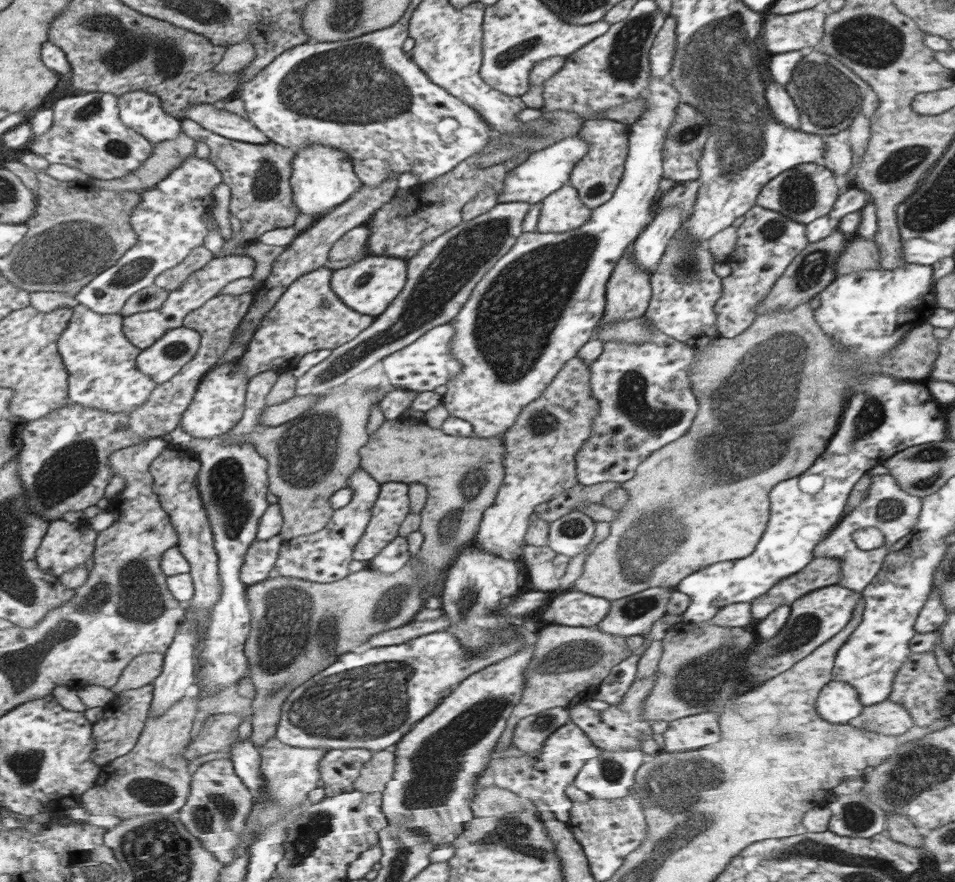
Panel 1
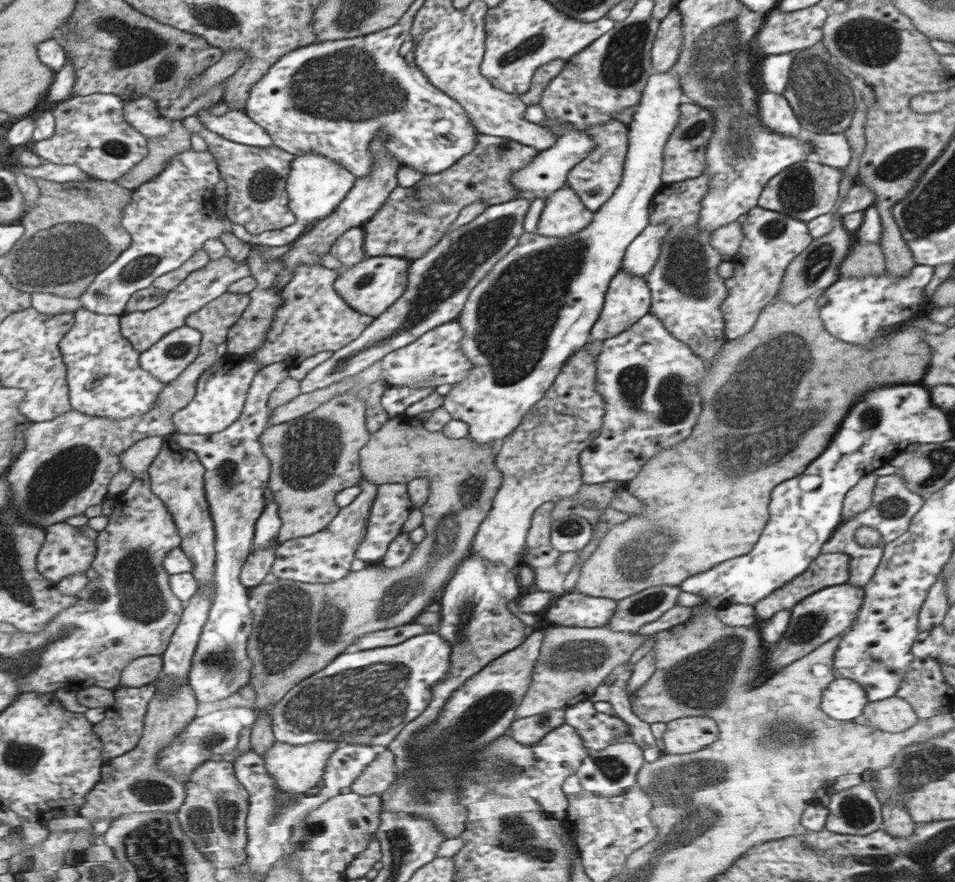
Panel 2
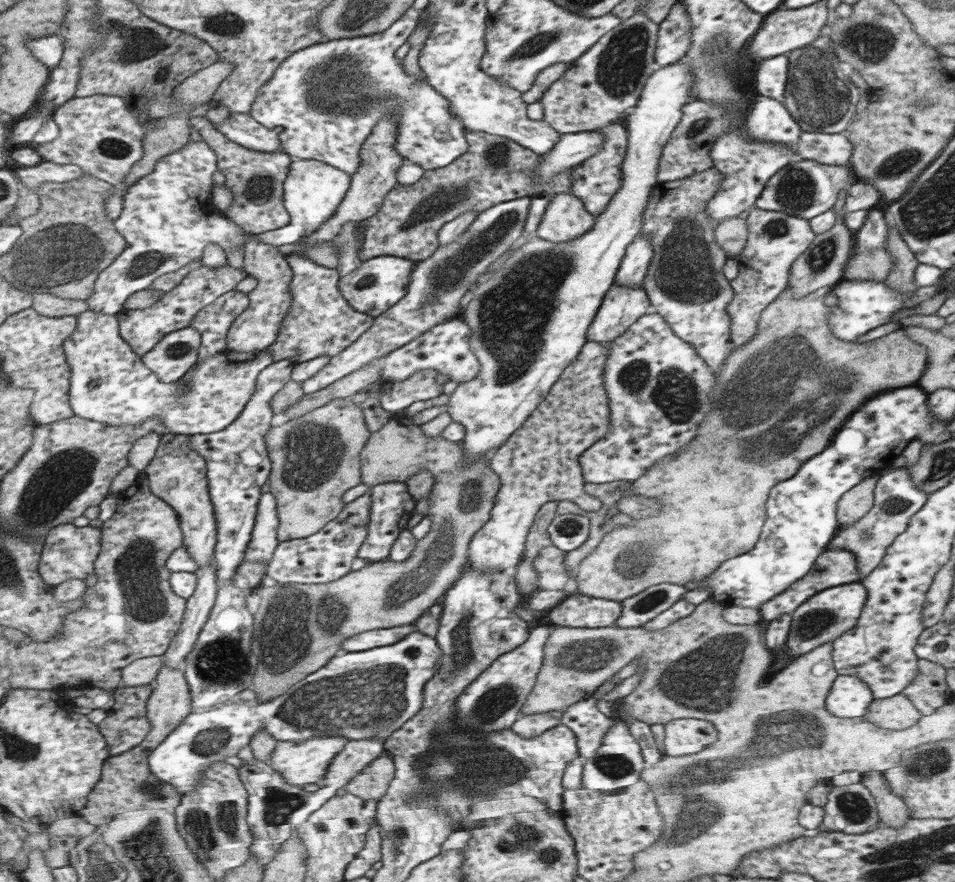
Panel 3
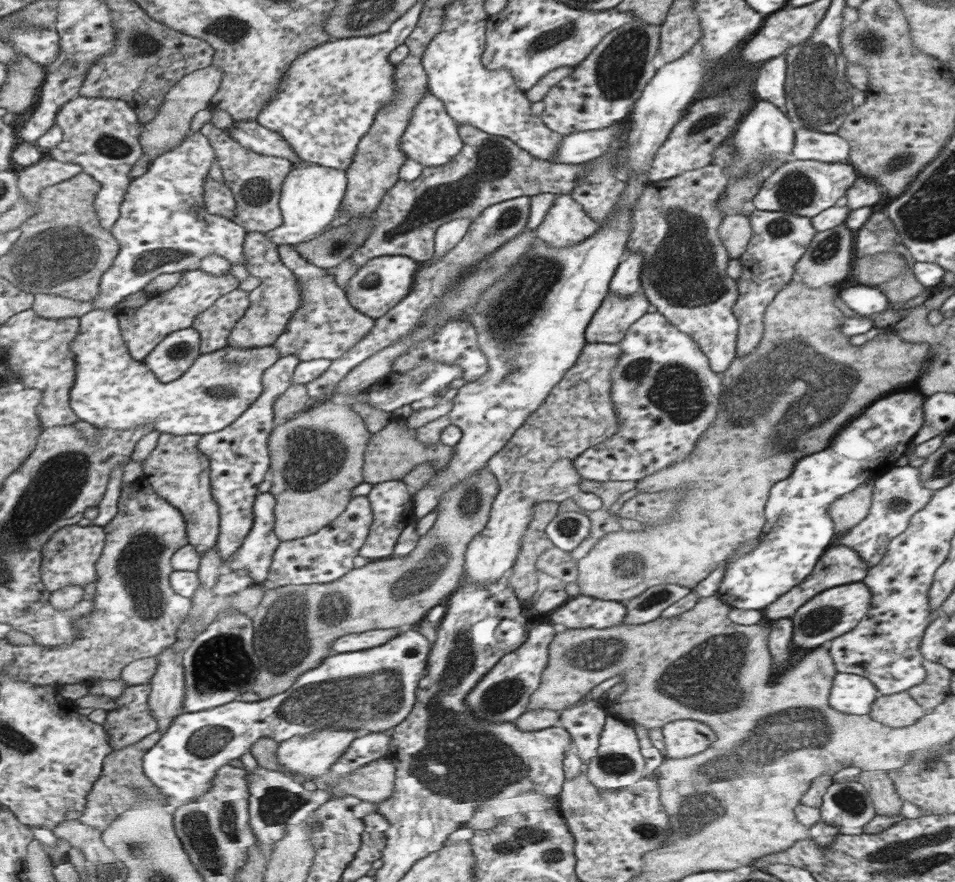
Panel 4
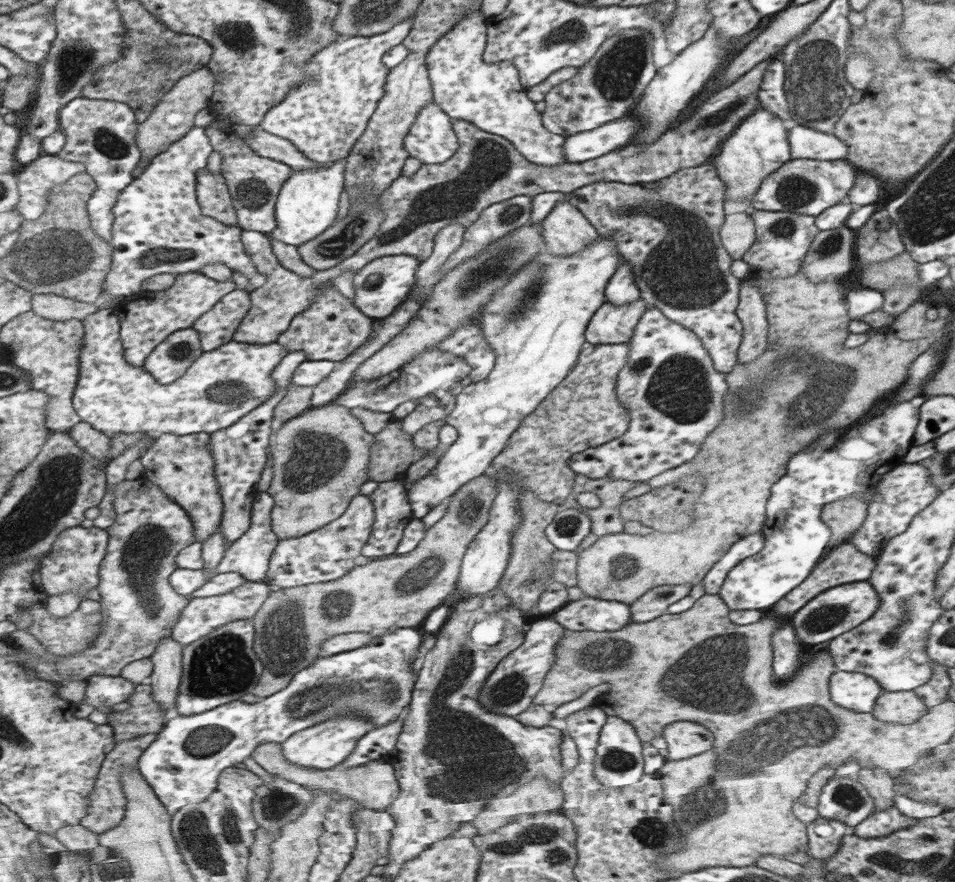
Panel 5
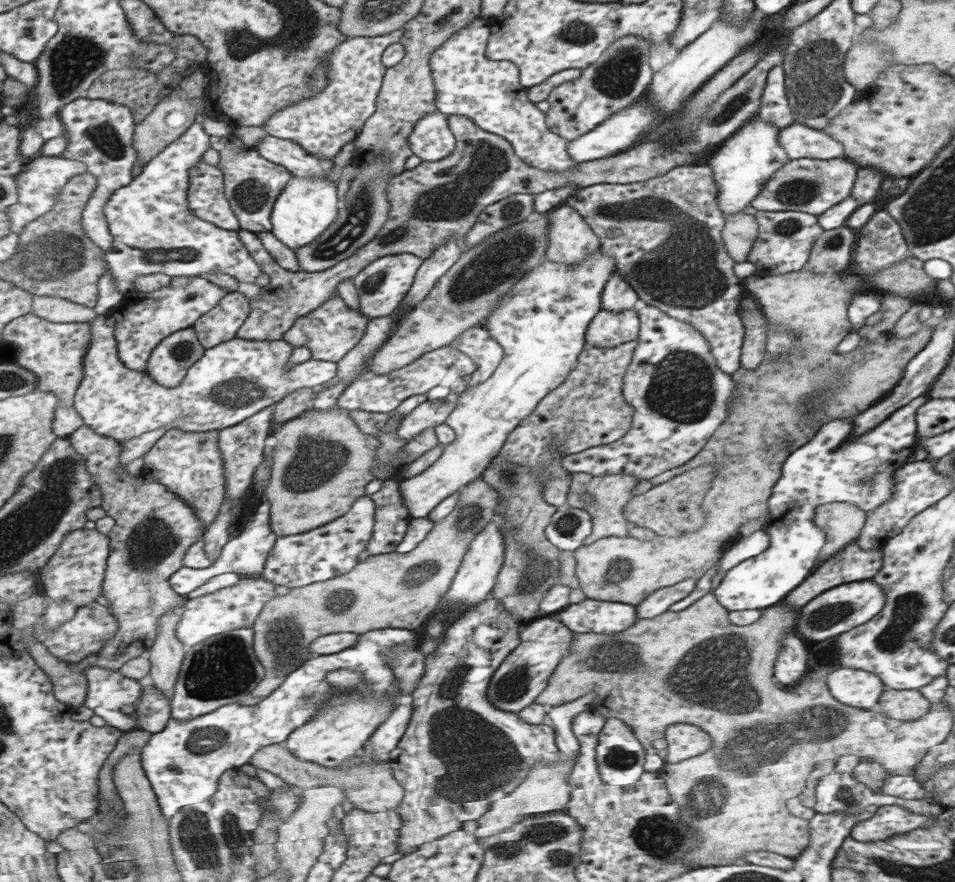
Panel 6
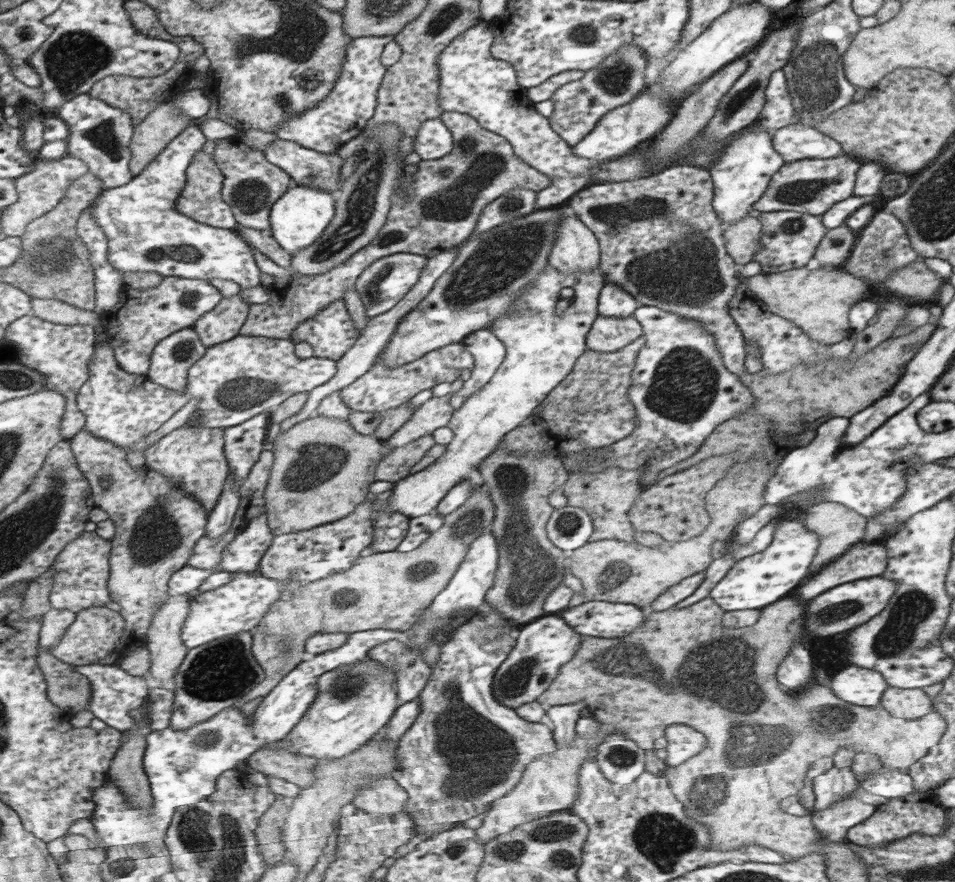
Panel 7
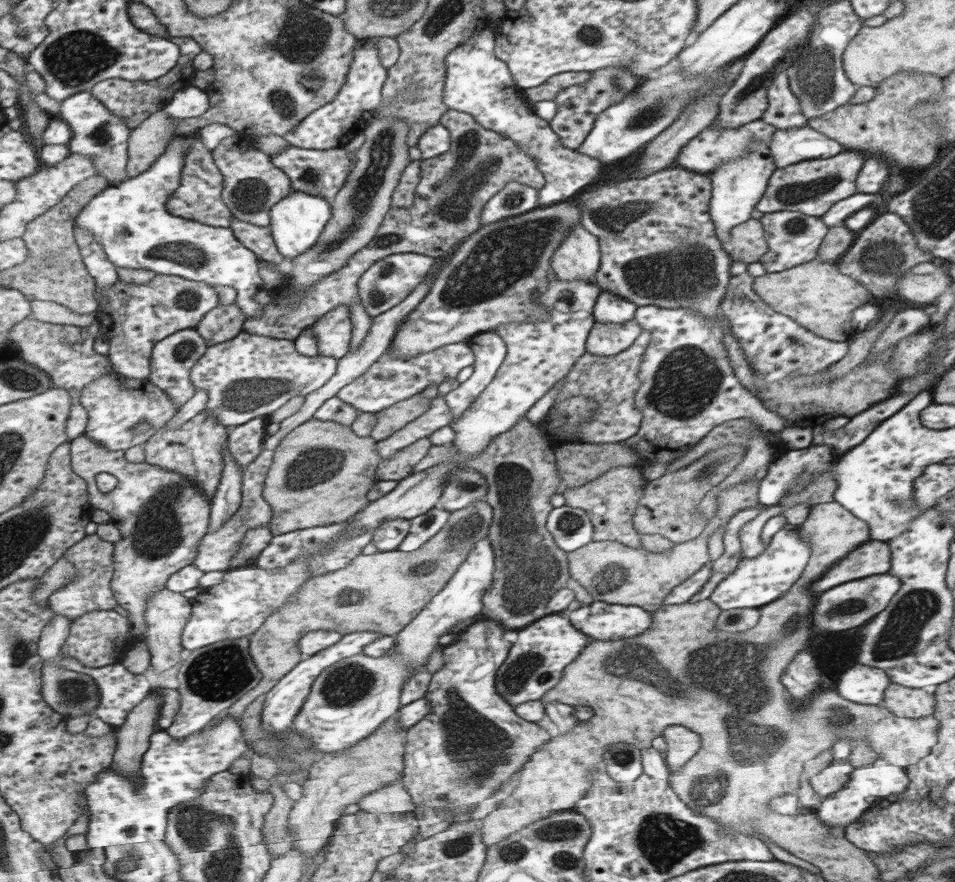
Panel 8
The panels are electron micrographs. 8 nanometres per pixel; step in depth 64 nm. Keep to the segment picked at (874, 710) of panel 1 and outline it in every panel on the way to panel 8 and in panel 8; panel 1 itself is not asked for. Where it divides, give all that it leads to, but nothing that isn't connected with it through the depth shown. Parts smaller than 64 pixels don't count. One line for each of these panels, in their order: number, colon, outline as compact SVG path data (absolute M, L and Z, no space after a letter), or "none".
2: M893 696L879 702L867 702L863 714L855 722L883 732L903 732L913 728L917 720L919 718L911 704L899 696Z
3: M895 694L891 698L875 698L863 718L877 724L879 728L905 730L917 724L923 716L907 696Z
4: M909 692L879 696L873 702L871 712L869 712L869 716L875 722L885 724L885 726L893 726L893 728L917 724L925 714L927 714L925 708L919 706L919 702Z
5: M883 692L877 698L873 716L895 724L913 724L927 714L927 704L915 692Z
6: M887 688L887 692L883 692L881 700L877 702L877 710L887 714L889 718L913 722L921 716L927 716L927 712L931 710L931 702L919 690L895 692Z
7: M887 688L879 706L887 710L891 716L903 720L917 720L933 712L933 700L923 690Z
8: M891 684L881 706L899 718L927 718L935 712L935 696L927 690Z

